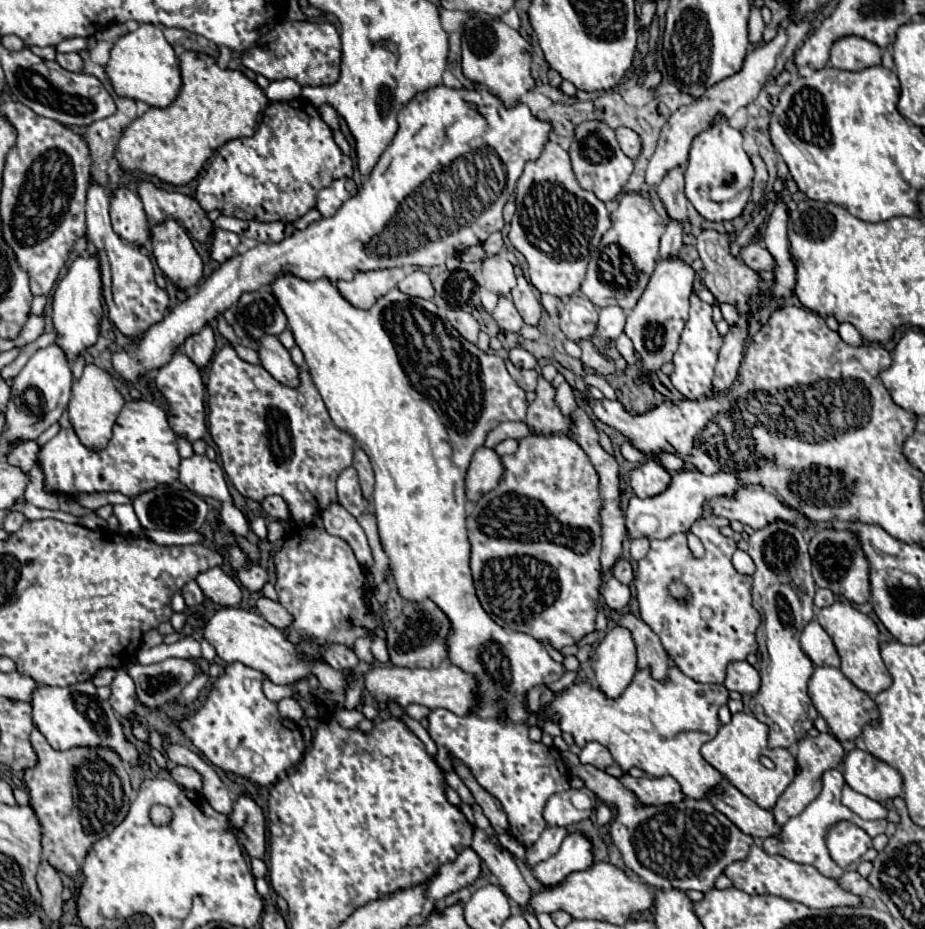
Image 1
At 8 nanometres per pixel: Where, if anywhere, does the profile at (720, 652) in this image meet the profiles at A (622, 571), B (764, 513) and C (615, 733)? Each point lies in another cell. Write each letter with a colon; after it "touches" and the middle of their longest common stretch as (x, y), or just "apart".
A: touches (633, 578)
B: touches (719, 516)
C: touches (691, 677)

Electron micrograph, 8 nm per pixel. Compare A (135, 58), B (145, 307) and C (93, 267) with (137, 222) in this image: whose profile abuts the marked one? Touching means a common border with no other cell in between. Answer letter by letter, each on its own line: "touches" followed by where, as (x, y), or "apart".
A: apart
B: touches (115, 231)
C: apart

